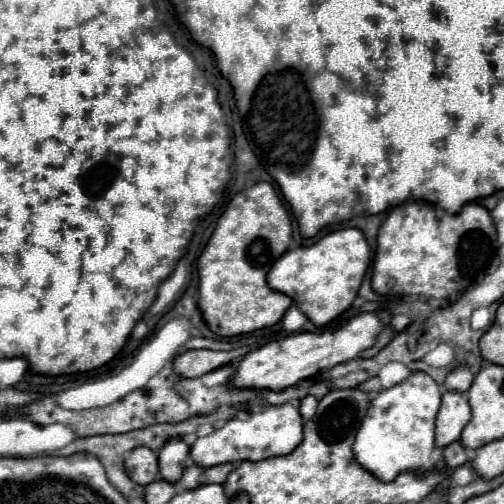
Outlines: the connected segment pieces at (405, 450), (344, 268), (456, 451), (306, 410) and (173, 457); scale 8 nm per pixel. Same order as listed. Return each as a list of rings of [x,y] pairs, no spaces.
[[[415,371],[403,383],[379,391],[357,431],[355,459],[381,481],[393,481],[401,471],[429,471],[435,449],[435,415],[441,405],[441,385],[427,373]]]
[[[339,229],[327,233],[309,247],[285,251],[285,255],[281,255],[281,259],[271,267],[267,283],[271,289],[289,295],[317,327],[323,327],[351,307],[355,291],[359,291],[369,267],[369,259],[371,253],[365,235],[359,229]]]
[[[459,441],[449,443],[449,445],[443,449],[443,457],[445,457],[447,467],[451,467],[451,469],[455,469],[455,467],[459,467],[459,465],[463,465],[463,463],[467,461],[467,457],[465,457],[465,447],[463,447]]]
[[[307,395],[307,397],[303,397],[301,399],[301,405],[299,405],[299,413],[301,413],[301,417],[307,421],[307,419],[311,419],[313,415],[315,415],[315,409],[317,409],[317,399],[313,397],[313,395]]]
[[[181,437],[169,439],[169,443],[165,443],[165,447],[159,449],[161,479],[169,483],[177,483],[187,463],[189,463],[189,445]]]

